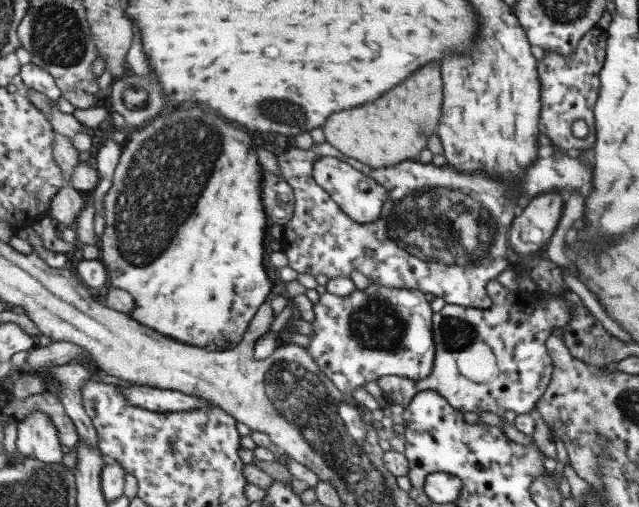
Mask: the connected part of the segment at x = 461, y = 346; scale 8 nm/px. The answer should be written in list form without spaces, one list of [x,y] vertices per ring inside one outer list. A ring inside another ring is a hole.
[[[496,279],[488,283],[488,291],[493,299],[493,306],[485,311],[446,303],[434,313],[433,333],[437,349],[433,372],[421,380],[399,375],[382,376],[377,383],[387,402],[406,408],[419,392],[437,390],[463,412],[493,412],[500,418],[503,418],[507,410],[522,415],[531,412],[533,406],[538,406],[539,400],[551,384],[555,370],[546,341],[555,328],[561,328],[569,321],[573,312],[561,298],[549,297],[541,302],[527,292],[520,292],[520,289],[512,291],[503,288]],[[483,344],[493,352],[497,370],[493,370],[495,376],[487,377],[485,382],[475,382],[461,372],[459,356],[469,356],[475,350],[483,350]]]

